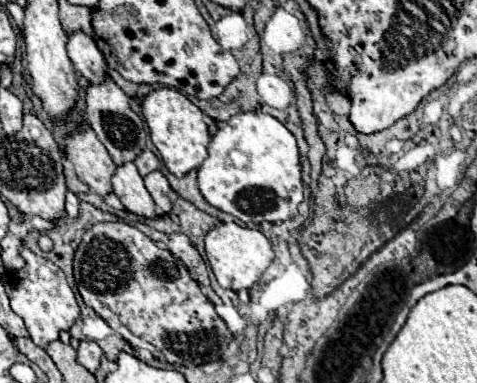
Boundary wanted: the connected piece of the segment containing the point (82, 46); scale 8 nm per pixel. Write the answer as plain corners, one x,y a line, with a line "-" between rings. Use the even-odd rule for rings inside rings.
84,32
68,36
68,56
76,72
82,74
90,84
102,84
108,78
108,66
102,52

